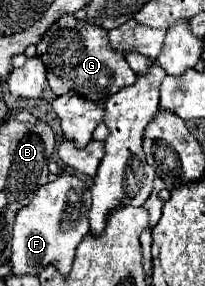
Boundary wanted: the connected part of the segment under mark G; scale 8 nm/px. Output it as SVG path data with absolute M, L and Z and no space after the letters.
M63 17L63 21L59 21L59 25L55 25L47 37L43 37L43 41L37 45L37 57L47 69L47 81L55 97L61 93L75 93L99 103L123 87L133 85L137 79L125 57L107 49L107 31L95 29L95 25L87 25L75 17Z

